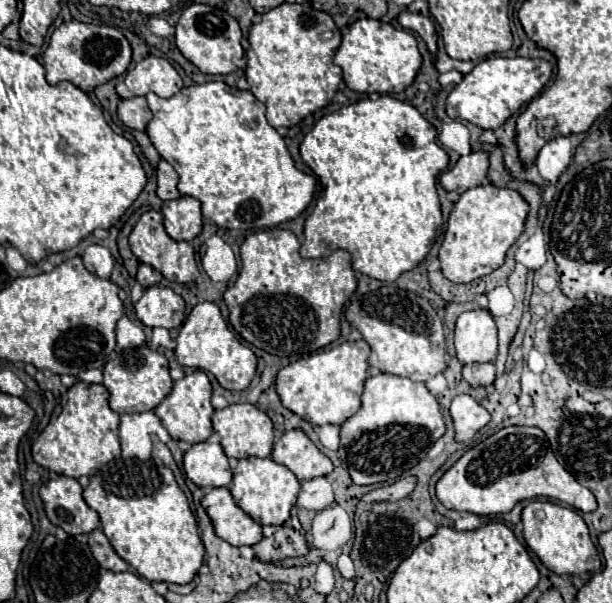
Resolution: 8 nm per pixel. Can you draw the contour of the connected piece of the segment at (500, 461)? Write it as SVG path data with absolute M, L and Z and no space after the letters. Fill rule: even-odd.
M506 426L470 448L438 480L436 496L450 510L464 510L478 516L510 512L516 502L536 496L566 502L582 512L592 512L596 508L592 492L580 486L574 476L558 464L544 432L534 426Z

